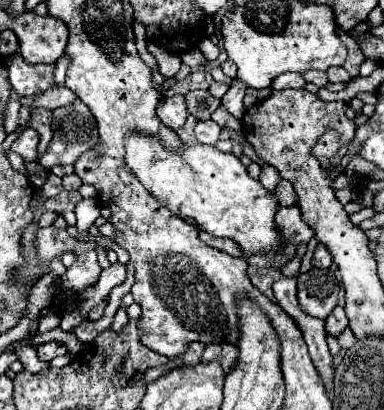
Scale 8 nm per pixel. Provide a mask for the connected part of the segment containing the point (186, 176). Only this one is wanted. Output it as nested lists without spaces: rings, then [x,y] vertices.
[[[130,133],[126,137],[126,163],[128,167],[138,173],[138,179],[154,193],[166,207],[170,207],[176,215],[182,215],[184,219],[194,219],[194,223],[204,229],[206,233],[214,237],[228,237],[238,243],[238,247],[244,251],[244,255],[266,255],[268,259],[278,259],[282,255],[282,235],[278,233],[278,227],[274,223],[274,215],[278,211],[278,199],[266,191],[258,179],[252,179],[246,173],[246,167],[234,153],[222,153],[212,145],[182,145],[178,151],[166,149],[164,143],[150,135],[142,133]]]

